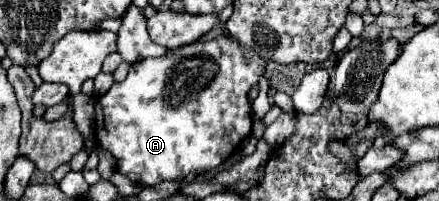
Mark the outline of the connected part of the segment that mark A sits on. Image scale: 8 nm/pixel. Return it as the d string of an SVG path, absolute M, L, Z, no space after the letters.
M225 35L223 39L211 39L211 41L195 41L191 45L181 45L173 51L167 51L163 57L147 57L141 61L135 61L129 69L129 75L123 83L115 83L103 97L97 99L97 139L103 149L111 151L117 159L117 171L127 175L135 183L143 185L157 185L161 181L173 181L173 179L185 179L191 171L209 171L221 165L241 143L243 139L251 133L251 105L247 99L247 91L259 83L265 71L265 61L259 57L259 53L253 53L253 49L243 49L243 45L237 45L233 37Z

